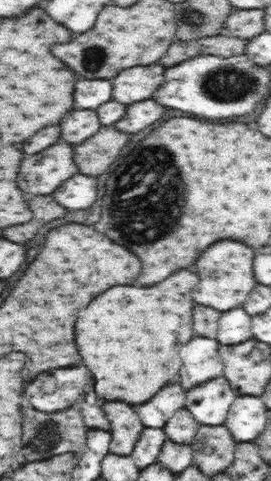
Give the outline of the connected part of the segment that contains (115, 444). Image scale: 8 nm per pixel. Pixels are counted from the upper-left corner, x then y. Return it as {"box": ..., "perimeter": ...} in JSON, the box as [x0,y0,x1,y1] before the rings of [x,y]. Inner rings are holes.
{"box":[103,402,144,455],"perimeter":[[[105,402],[103,410],[111,422],[110,433],[112,436],[109,452],[111,454],[131,455],[144,429],[135,410],[125,402]]]}

